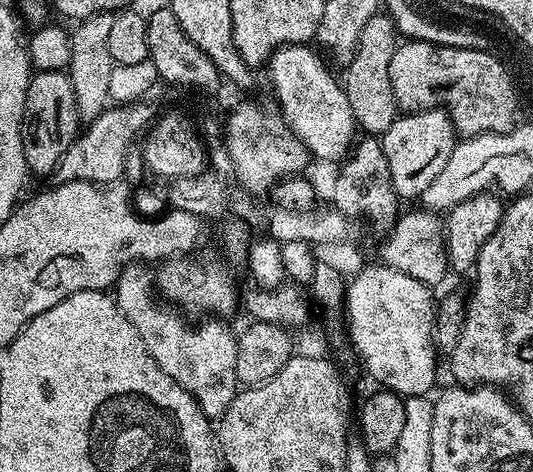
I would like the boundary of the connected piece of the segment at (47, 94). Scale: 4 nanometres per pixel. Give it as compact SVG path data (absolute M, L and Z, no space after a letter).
M34 71L29 77L25 95L25 117L21 123L21 141L25 167L37 176L50 176L56 173L63 154L73 144L79 131L79 117L75 102L75 86L71 86L68 71Z

